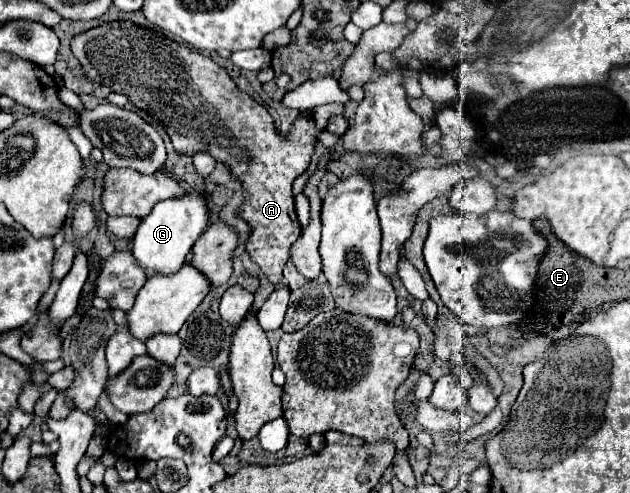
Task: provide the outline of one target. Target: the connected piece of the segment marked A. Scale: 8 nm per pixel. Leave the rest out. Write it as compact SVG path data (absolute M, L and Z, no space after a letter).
M134 22L100 24L72 38L72 54L78 58L84 74L92 82L108 86L112 92L124 94L136 108L148 112L154 120L158 120L172 138L176 152L186 156L206 152L216 162L222 162L230 170L232 178L238 180L244 188L244 202L238 208L238 216L246 220L252 230L246 240L246 252L250 254L252 262L260 266L268 282L278 284L282 280L282 268L288 262L288 250L302 232L302 226L294 210L292 182L310 166L318 134L332 116L344 114L344 104L326 104L302 112L284 138L274 128L274 120L268 114L268 110L254 98L250 98L246 92L242 92L224 68L220 68L208 56L194 52L184 44L168 40L164 34L156 30L138 26Z

